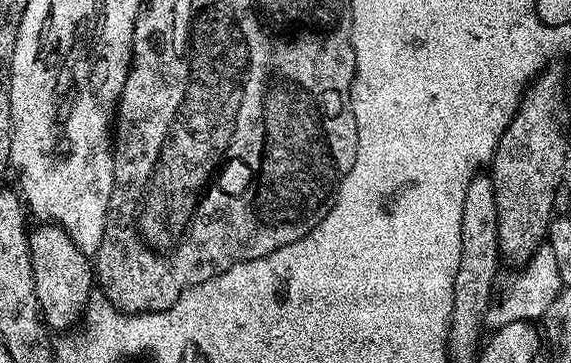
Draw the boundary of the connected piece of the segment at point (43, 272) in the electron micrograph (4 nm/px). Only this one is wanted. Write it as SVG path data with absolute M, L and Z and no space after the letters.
M37 224L28 231L31 272L35 280L37 304L50 331L65 330L81 318L85 305L93 290L95 294L95 266L90 255L85 254L67 236L62 226L56 224Z

